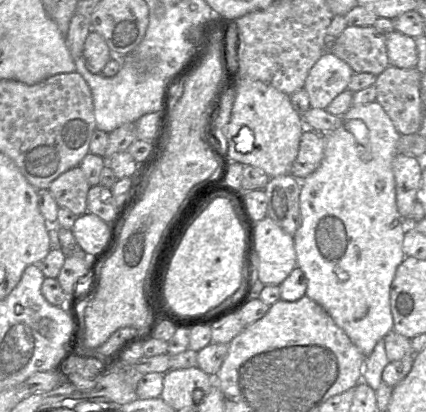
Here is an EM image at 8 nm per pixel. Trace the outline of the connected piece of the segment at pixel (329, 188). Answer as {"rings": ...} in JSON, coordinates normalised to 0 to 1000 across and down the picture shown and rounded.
{"rings":[[[883,248],[826,255],[803,282],[800,303],[777,320],[763,320],[761,381],[749,405],[725,427],[704,439],[702,502],[707,544],[688,570],[697,643],[721,675],[718,718],[749,738],[782,779],[815,811],[850,859],[866,864],[883,835],[923,801],[923,769],[915,745],[915,704],[927,660],[953,624],[946,609],[946,580],[958,539],[932,507],[927,432],[920,393],[934,371],[934,342],[944,325],[934,320],[915,284],[897,257]]]}

